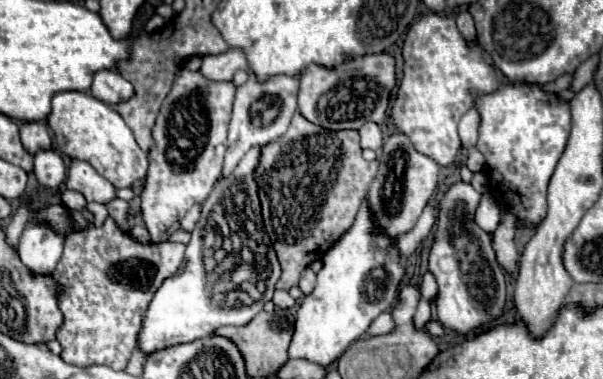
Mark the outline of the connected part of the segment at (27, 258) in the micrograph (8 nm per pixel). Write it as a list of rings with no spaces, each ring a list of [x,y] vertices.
[[[30,223],[18,243],[18,255],[22,263],[34,275],[48,275],[54,271],[58,259],[62,257],[64,235],[50,225]]]

